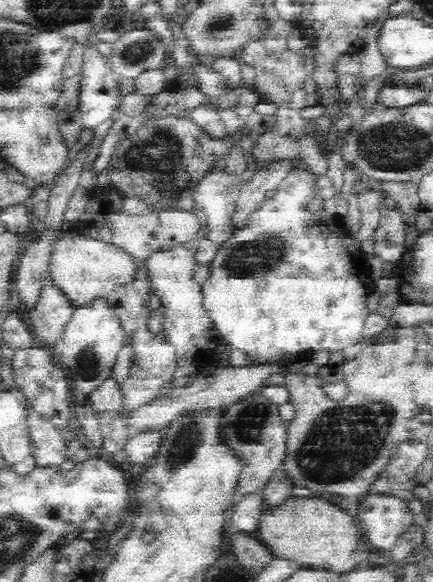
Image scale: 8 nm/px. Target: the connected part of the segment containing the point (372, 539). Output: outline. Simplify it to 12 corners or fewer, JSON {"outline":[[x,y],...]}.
{"outline":[[368,493],[354,517],[369,548],[390,553],[412,526],[396,496]]}

